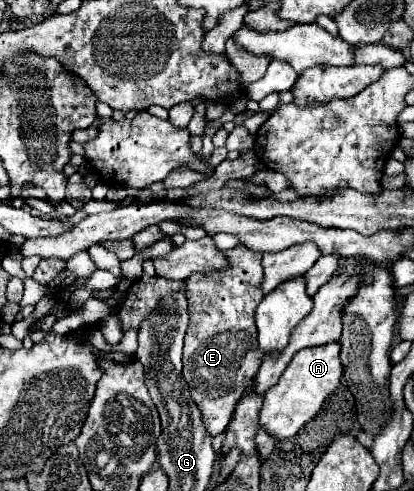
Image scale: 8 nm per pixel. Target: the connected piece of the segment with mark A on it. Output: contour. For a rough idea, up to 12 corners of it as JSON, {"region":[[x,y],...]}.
{"region":[[337,343],[301,349],[265,393],[259,429],[293,437],[341,383]]}

